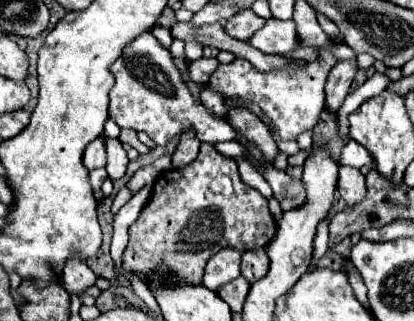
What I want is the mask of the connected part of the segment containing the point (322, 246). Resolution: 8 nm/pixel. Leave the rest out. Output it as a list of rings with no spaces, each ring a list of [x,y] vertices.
[[[322,219],[318,223],[318,233],[314,239],[314,257],[312,257],[312,265],[326,253],[328,249],[328,219]]]

